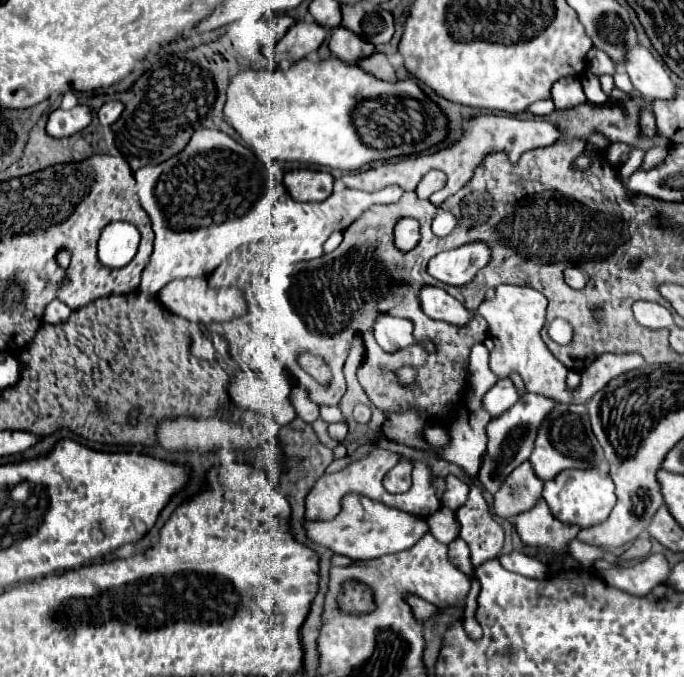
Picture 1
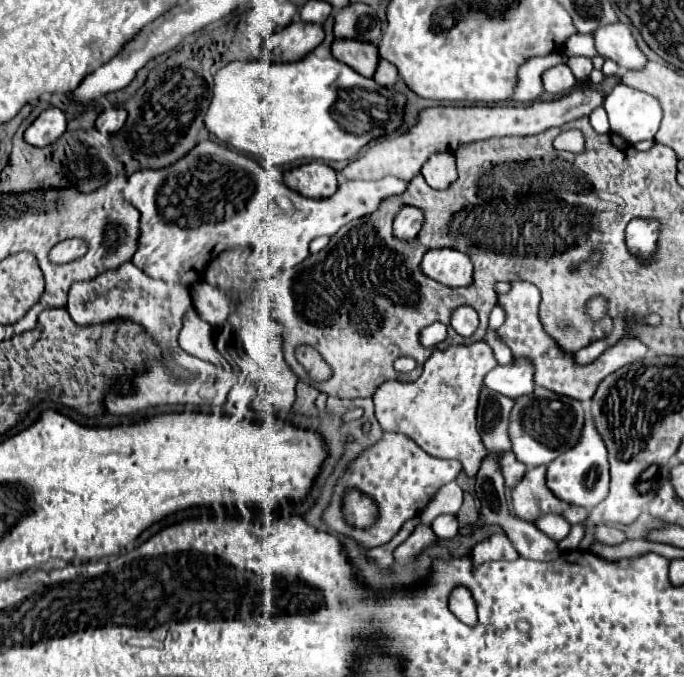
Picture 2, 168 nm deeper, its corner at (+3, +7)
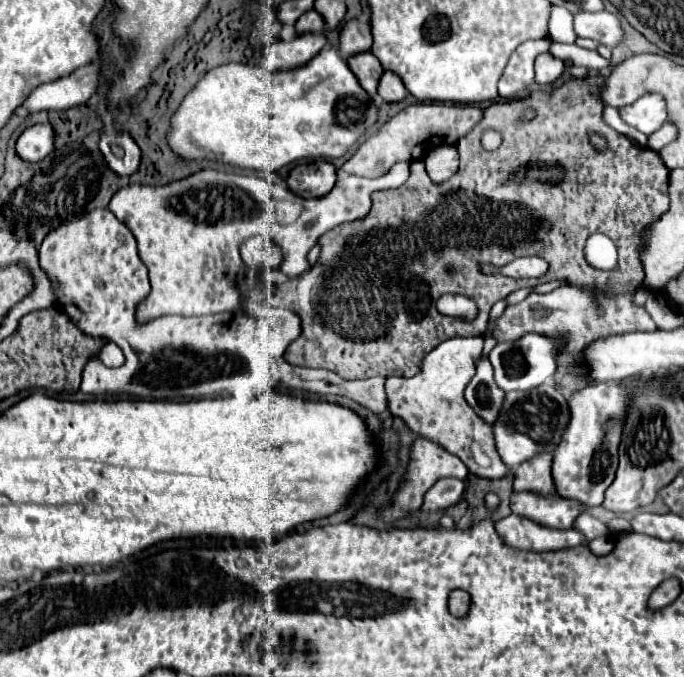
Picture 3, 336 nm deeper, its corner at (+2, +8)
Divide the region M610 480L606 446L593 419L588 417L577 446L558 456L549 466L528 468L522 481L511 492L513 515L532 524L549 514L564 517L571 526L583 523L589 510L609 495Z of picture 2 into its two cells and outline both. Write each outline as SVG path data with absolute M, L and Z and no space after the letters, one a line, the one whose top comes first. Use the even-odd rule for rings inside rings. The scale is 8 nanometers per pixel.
M588 417L577 446L570 448L547 466L546 486L559 501L591 510L609 495L610 480L606 446L593 419Z
M547 466L528 468L522 481L511 492L513 515L532 524L549 514L564 517L571 526L583 523L589 510L559 501L546 486L546 471Z

